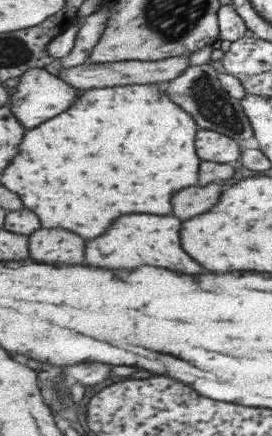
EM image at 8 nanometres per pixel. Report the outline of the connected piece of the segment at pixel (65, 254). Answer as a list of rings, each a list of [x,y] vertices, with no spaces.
[[[40,229],[32,237],[32,259],[42,263],[64,263],[64,265],[84,265],[86,241],[64,229]]]

